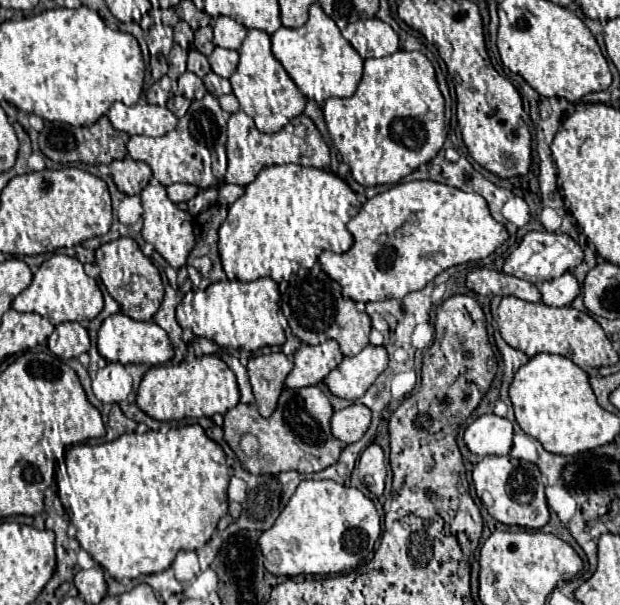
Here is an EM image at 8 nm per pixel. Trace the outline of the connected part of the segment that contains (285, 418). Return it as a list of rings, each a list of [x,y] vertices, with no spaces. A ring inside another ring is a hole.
[[[302,387],[302,389],[284,389],[278,401],[276,411],[264,419],[254,403],[238,403],[224,415],[224,441],[232,447],[242,467],[252,475],[276,475],[282,471],[298,473],[316,473],[334,465],[344,447],[330,431],[332,405],[320,387]],[[252,433],[260,441],[260,451],[254,457],[246,457],[240,449],[240,437]]]

